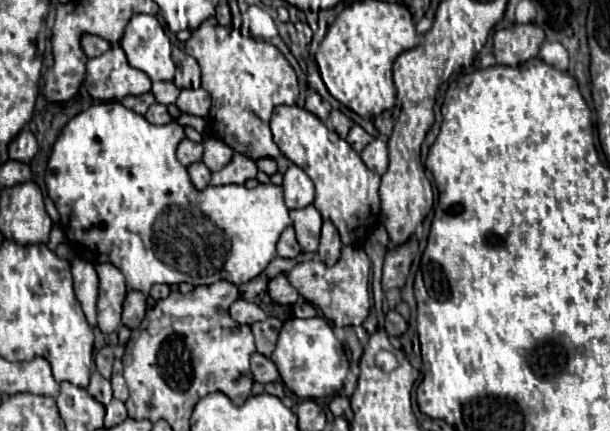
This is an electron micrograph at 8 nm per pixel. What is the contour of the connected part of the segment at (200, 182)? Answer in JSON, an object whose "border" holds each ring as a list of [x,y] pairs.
{"border":[[[196,161],[188,167],[188,173],[190,173],[190,179],[194,181],[194,187],[196,189],[204,189],[208,187],[210,183],[210,169],[202,163],[202,161]]]}

